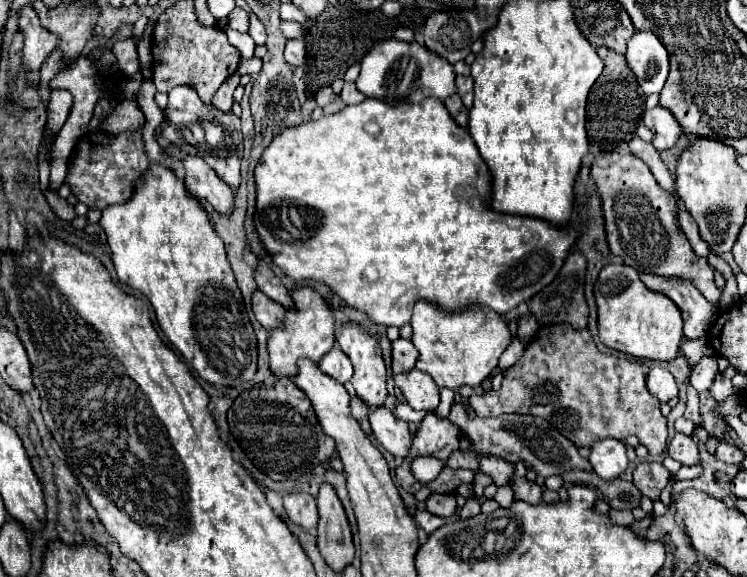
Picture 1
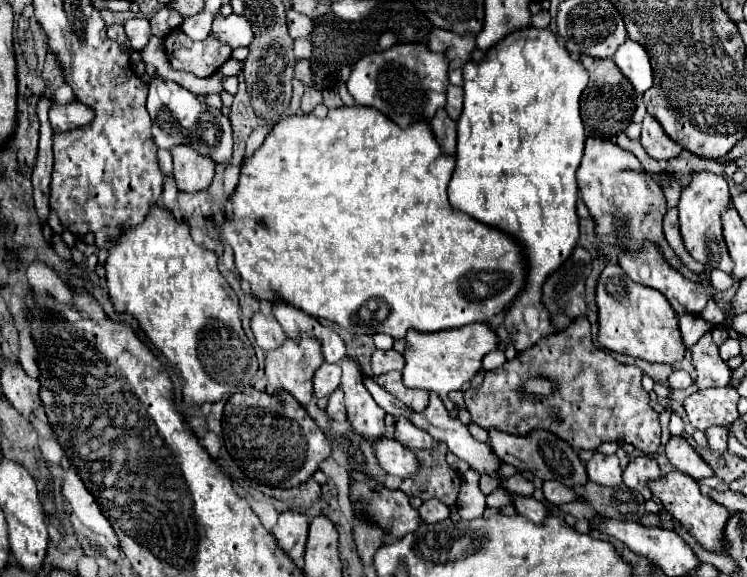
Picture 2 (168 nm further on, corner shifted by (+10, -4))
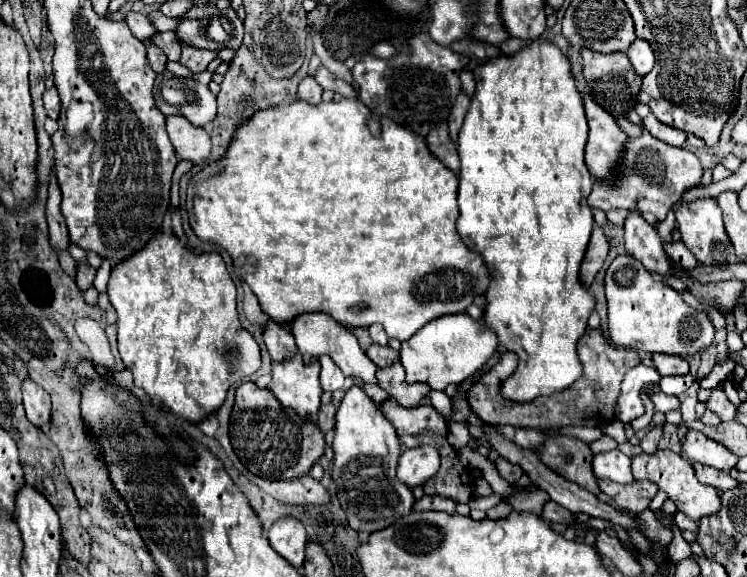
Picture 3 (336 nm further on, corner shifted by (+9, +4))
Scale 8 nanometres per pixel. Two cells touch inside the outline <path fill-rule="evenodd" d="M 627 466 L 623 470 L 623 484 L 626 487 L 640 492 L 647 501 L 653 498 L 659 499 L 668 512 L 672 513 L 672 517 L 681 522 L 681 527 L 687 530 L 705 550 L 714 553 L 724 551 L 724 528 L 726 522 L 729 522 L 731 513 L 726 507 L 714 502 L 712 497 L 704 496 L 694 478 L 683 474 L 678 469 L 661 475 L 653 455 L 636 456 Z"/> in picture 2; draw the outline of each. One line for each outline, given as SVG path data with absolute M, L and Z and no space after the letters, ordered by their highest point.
M653 455L636 456L623 470L623 484L640 492L648 501L653 499L648 483L660 478L661 470Z
M677 469L668 472L668 474L660 475L660 478L656 480L652 480L648 483L648 488L650 488L653 497L660 500L659 502L668 512L672 513L672 517L681 522L681 527L687 530L700 546L714 553L724 551L724 528L726 522L729 522L731 513L726 507L714 502L712 497L704 496L700 492L700 485L694 478L683 474Z

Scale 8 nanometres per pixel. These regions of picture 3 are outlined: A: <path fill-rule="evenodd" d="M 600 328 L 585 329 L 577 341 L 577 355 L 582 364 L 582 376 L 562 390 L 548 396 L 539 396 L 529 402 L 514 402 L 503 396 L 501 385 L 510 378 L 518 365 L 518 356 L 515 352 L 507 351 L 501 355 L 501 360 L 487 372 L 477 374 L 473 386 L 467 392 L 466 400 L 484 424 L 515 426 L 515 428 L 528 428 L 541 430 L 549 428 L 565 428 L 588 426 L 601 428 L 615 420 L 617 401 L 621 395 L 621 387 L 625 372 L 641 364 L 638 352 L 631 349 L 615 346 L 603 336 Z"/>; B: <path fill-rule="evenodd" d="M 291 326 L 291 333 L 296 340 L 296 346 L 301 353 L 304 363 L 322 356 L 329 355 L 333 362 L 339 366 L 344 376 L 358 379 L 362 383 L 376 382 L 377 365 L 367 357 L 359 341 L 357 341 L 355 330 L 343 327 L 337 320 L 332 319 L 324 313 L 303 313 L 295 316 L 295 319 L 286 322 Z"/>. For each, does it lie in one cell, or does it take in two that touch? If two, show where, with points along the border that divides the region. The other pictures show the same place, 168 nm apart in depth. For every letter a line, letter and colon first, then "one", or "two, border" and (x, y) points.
A: one
B: one

